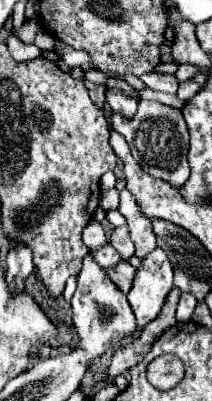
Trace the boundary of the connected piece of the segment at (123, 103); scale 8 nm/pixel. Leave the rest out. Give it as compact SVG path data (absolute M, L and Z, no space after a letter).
M107 89L107 103L115 113L121 113L123 117L133 117L137 113L137 101L119 89Z

